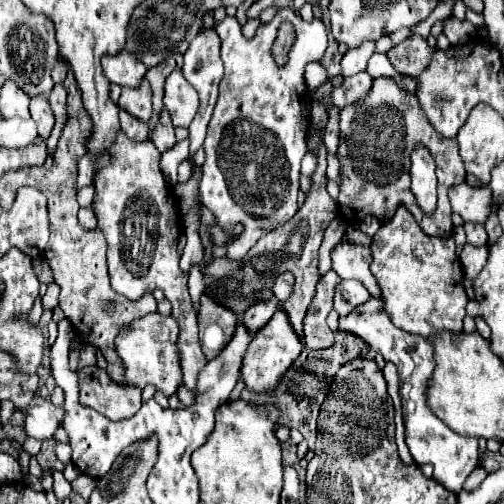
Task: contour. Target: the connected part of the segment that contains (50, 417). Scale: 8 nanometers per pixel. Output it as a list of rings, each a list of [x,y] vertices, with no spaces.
[[[40,400],[26,412],[26,422],[24,422],[26,436],[38,440],[52,440],[54,430],[62,424],[62,418],[64,418],[62,408],[52,406],[46,400]]]

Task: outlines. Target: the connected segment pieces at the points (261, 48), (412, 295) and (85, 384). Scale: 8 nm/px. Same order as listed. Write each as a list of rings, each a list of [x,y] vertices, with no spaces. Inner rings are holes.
[[[280,8],[270,24],[262,24],[254,38],[246,40],[242,36],[242,28],[236,18],[226,16],[224,22],[216,26],[216,32],[222,40],[222,62],[224,62],[224,78],[220,82],[220,96],[208,124],[208,134],[204,140],[206,162],[202,164],[202,180],[200,180],[200,198],[202,204],[216,216],[218,226],[224,230],[232,230],[236,224],[244,226],[240,238],[226,246],[230,260],[242,260],[248,250],[258,242],[260,236],[268,234],[270,230],[278,228],[280,224],[288,222],[296,210],[296,196],[300,190],[300,162],[306,150],[306,136],[310,124],[310,110],[308,110],[308,88],[304,82],[304,68],[308,62],[320,62],[326,48],[328,38],[322,20],[312,20],[310,24],[304,22],[296,10]],[[280,22],[292,22],[296,30],[296,42],[290,50],[286,66],[276,66],[272,58],[272,44],[276,38],[276,30]]]
[[[400,208],[390,222],[384,222],[372,244],[372,274],[382,288],[384,308],[394,326],[428,338],[440,330],[462,332],[468,296],[462,286],[462,266],[452,236],[426,236],[414,216]]]
[[[86,366],[78,372],[80,404],[98,410],[110,420],[122,420],[140,408],[140,390],[136,386],[120,386],[110,380],[106,370]]]

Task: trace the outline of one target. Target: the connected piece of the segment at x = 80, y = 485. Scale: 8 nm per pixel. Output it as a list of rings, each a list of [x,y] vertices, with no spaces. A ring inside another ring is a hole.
[[[80,474],[76,480],[70,482],[70,486],[72,486],[72,490],[79,493],[85,500],[88,500],[94,488],[96,488],[96,480]]]

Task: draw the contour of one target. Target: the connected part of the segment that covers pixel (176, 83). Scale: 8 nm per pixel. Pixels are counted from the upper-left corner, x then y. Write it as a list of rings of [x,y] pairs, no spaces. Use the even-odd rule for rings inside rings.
[[[174,70],[166,78],[164,108],[168,110],[174,128],[178,128],[178,126],[188,128],[198,110],[198,94],[190,86],[190,82],[186,82],[186,78],[180,70]]]

